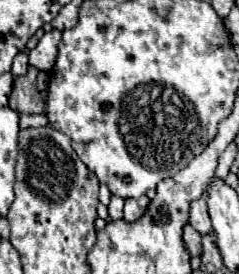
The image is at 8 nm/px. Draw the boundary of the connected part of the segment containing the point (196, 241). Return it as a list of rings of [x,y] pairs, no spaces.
[[[191,225],[185,227],[183,239],[185,239],[185,245],[187,245],[189,253],[191,253],[193,257],[201,257],[201,235],[199,235]]]

